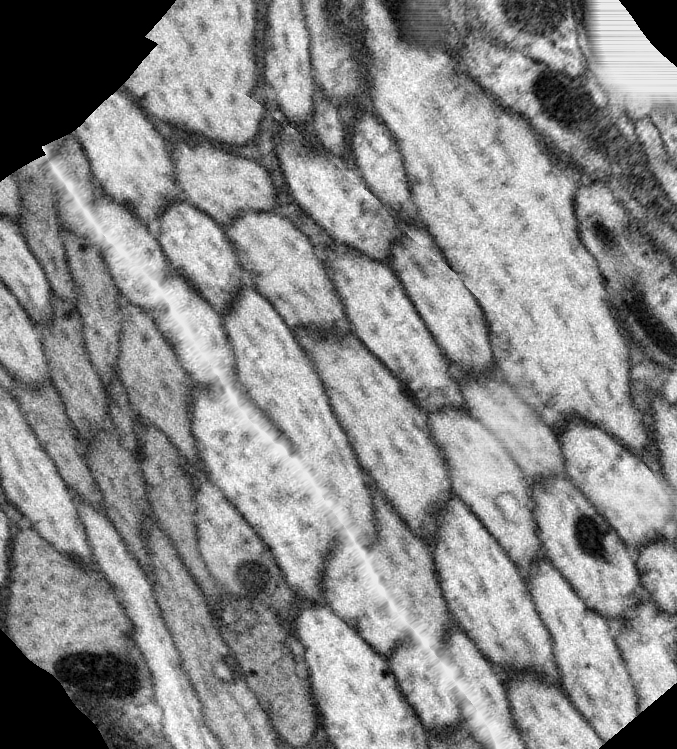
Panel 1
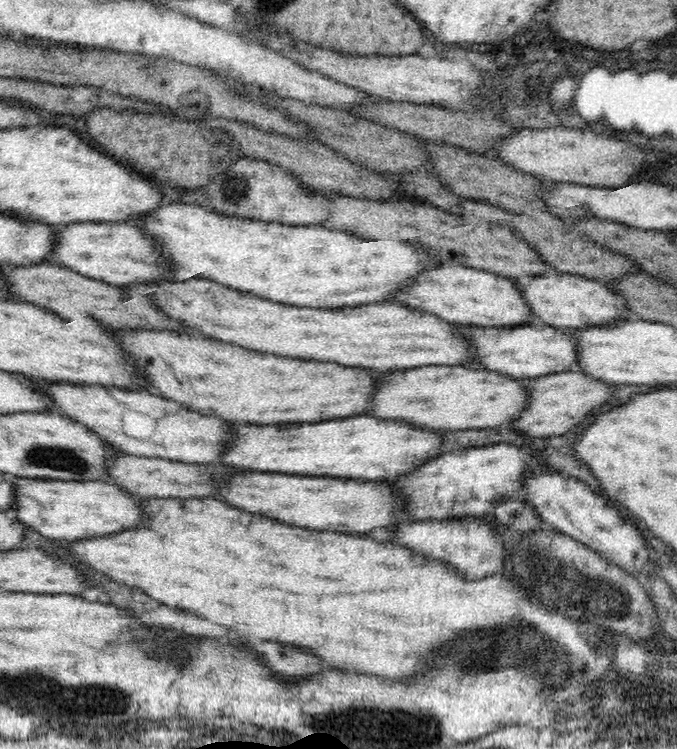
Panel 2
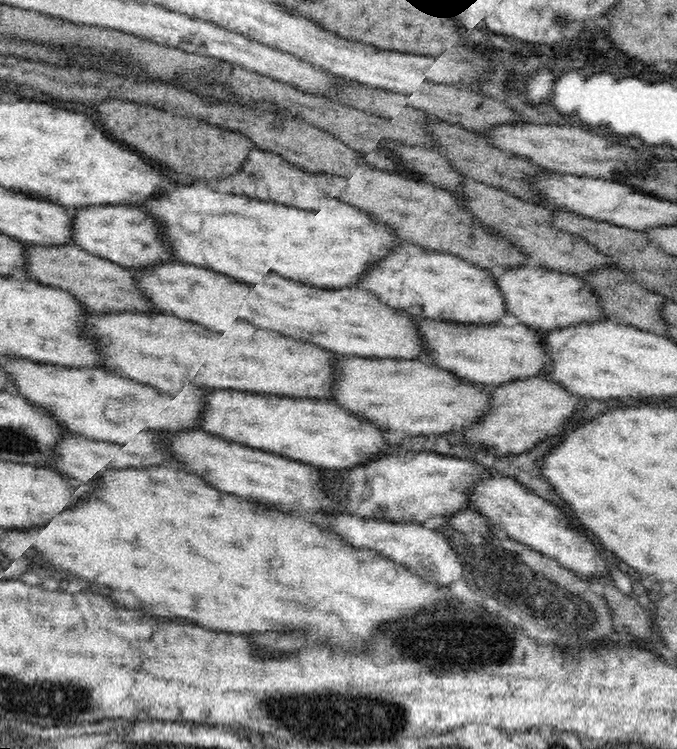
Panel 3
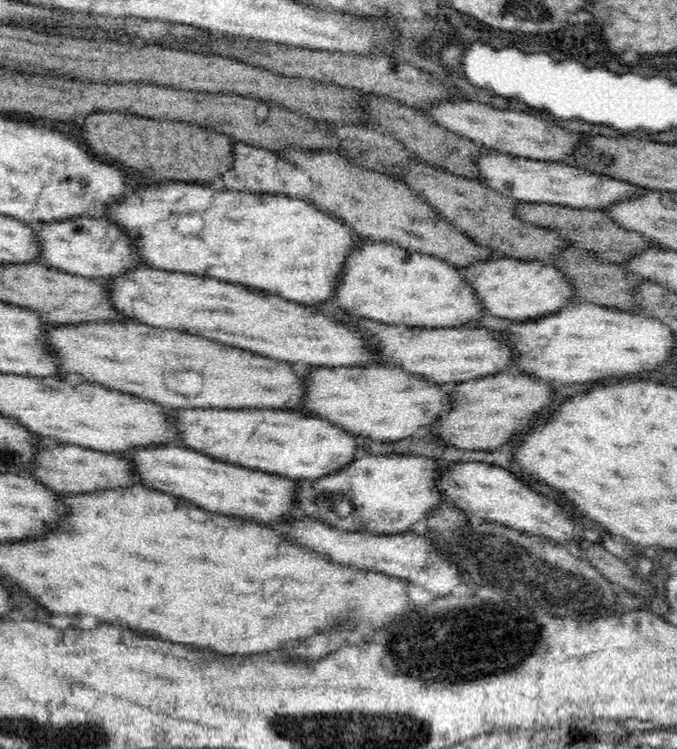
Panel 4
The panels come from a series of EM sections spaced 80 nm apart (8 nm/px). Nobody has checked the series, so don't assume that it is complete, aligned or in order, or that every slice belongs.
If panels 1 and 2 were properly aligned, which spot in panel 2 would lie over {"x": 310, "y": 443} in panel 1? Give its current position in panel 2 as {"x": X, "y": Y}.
{"x": 319, "y": 320}

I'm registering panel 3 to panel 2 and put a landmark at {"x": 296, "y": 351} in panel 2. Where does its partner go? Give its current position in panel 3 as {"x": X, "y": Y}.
{"x": 299, "y": 326}

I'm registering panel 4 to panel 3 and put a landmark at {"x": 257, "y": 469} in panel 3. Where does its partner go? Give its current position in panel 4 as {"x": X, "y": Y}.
{"x": 257, "y": 488}

